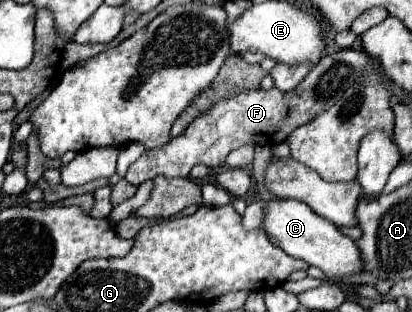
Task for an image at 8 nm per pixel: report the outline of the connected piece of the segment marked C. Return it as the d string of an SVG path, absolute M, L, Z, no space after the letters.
M269 199L263 201L263 219L261 219L261 229L291 257L295 259L303 259L309 265L321 269L325 275L329 277L347 277L351 273L359 273L363 263L359 261L359 249L355 249L355 241L351 241L349 237L341 235L341 231L327 219L319 217L317 213L313 213L307 205L295 201L295 199Z

